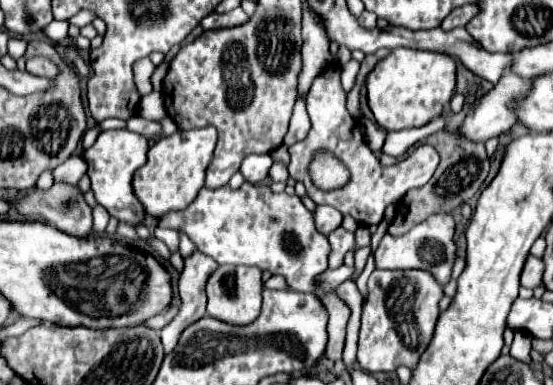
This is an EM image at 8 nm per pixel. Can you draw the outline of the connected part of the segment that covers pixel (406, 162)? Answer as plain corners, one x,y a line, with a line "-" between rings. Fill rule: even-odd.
335,63
335,65
329,65
313,81
311,93
307,95
307,113
311,119
311,129
303,141
289,147
289,153
291,153
289,175
307,187
309,197
317,205
331,205
337,211
341,211
343,215
351,215
359,225
365,225
365,227
379,225
387,205
397,203
399,199
403,199
403,195
409,189
421,187
427,179
431,179
431,175
435,173
435,169
439,165
439,153
433,147
423,145
407,159
403,159
391,167
383,167
379,163
379,159
373,155
373,151
367,147
367,143
363,141
359,122
349,115
349,111
345,107
345,91
341,87
339,75
341,75
341,69
-
317,149
331,149
349,167
349,171
351,171
349,185
345,185
343,189
335,189
335,191
321,191
313,185
313,181
307,173
307,165

